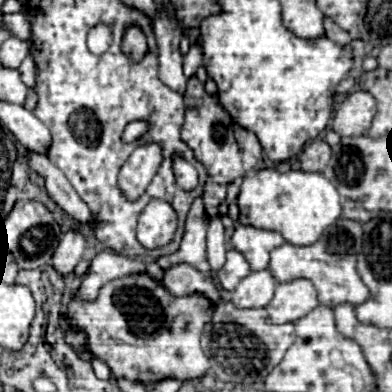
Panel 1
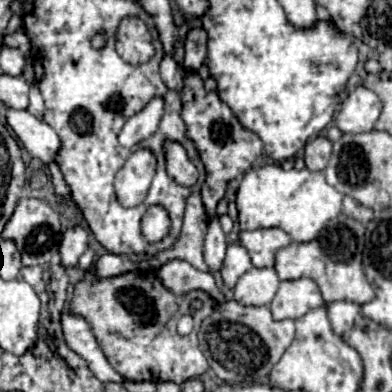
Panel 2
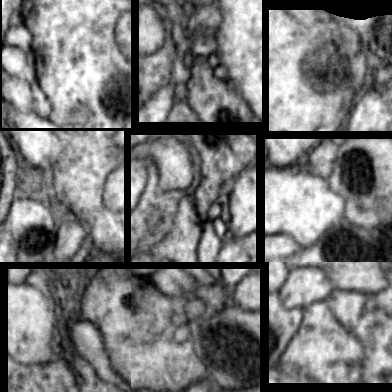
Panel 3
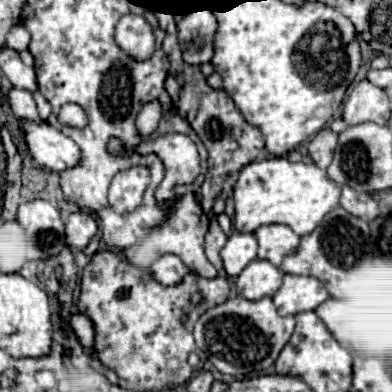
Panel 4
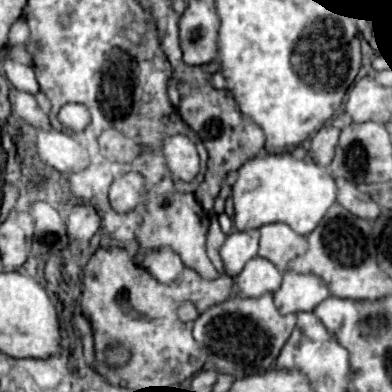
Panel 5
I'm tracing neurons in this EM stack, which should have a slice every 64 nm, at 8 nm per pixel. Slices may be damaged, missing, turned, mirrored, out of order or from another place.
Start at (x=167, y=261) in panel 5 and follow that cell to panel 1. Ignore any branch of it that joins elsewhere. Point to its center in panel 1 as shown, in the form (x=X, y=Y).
(x=182, y=279)

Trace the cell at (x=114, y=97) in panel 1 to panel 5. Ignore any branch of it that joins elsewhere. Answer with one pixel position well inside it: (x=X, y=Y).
(x=125, y=84)

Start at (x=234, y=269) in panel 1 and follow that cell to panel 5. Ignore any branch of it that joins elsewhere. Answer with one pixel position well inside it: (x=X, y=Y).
(x=239, y=247)

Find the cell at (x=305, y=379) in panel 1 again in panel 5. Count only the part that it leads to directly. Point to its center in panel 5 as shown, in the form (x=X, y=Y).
(x=309, y=348)

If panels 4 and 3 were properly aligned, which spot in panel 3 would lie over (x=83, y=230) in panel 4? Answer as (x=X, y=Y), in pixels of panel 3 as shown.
(x=76, y=230)

